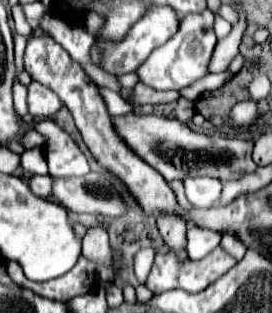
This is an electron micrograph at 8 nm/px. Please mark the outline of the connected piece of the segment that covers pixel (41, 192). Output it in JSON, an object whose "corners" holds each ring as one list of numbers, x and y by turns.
{"corners":[[31,175,27,179,27,185,31,187,31,191,39,197,51,197,51,179,49,175]]}

